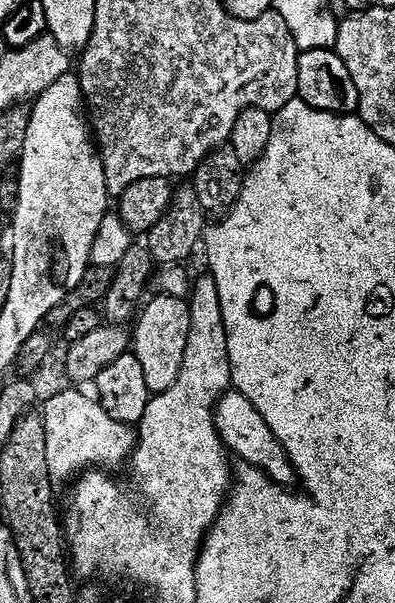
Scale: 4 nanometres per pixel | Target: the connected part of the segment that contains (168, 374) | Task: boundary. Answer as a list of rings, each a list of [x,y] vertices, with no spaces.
[[[160,293],[154,296],[136,316],[137,332],[134,330],[131,335],[131,351],[143,365],[147,389],[153,395],[158,395],[175,385],[179,369],[183,369],[183,353],[187,353],[187,333],[191,333],[191,313],[186,300]]]

